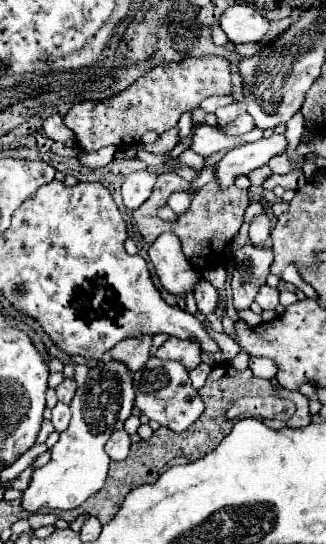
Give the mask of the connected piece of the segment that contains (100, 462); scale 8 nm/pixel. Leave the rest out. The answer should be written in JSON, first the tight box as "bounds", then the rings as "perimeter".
{"bounds":[22,360,134,512],"perimeter":[[[108,360],[98,362],[96,368],[90,370],[86,386],[76,390],[76,396],[70,402],[72,420],[68,430],[60,434],[60,440],[54,444],[52,460],[34,470],[32,480],[22,496],[22,508],[26,512],[38,512],[42,506],[58,506],[58,510],[78,508],[92,494],[96,494],[108,476],[110,458],[104,452],[106,440],[124,426],[124,420],[132,414],[134,406],[134,390],[132,376],[126,372],[126,366],[120,362]]]}

